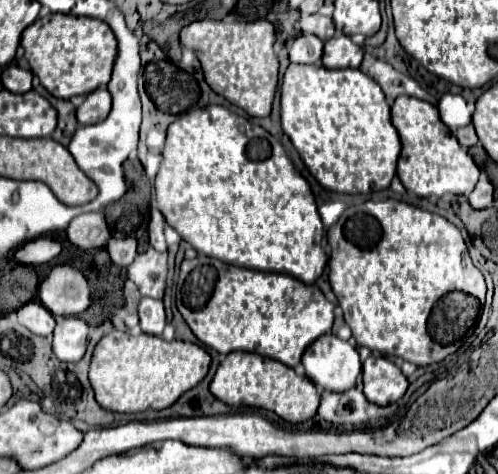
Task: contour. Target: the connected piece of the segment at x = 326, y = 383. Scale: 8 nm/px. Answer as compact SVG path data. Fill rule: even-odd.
M333 333L319 337L311 347L307 347L301 363L307 371L307 377L319 389L335 393L355 387L357 377L361 375L357 349Z

